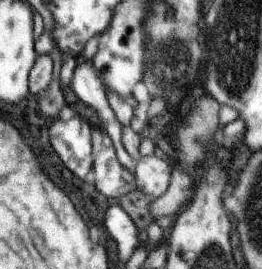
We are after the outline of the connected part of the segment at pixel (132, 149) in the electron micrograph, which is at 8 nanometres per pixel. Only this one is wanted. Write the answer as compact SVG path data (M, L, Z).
M105 91L107 95L107 101L109 101L109 107L113 109L113 113L115 113L115 117L117 117L117 121L121 123L121 145L123 145L123 149L127 151L127 155L131 157L131 161L133 163L137 163L139 159L141 159L141 155L139 155L139 143L141 143L141 135L137 135L137 133L133 133L133 129L129 127L129 119L131 119L131 115L133 115L133 109L131 109L131 105L127 105L125 103L125 99L121 99L117 93L113 93L113 91Z

